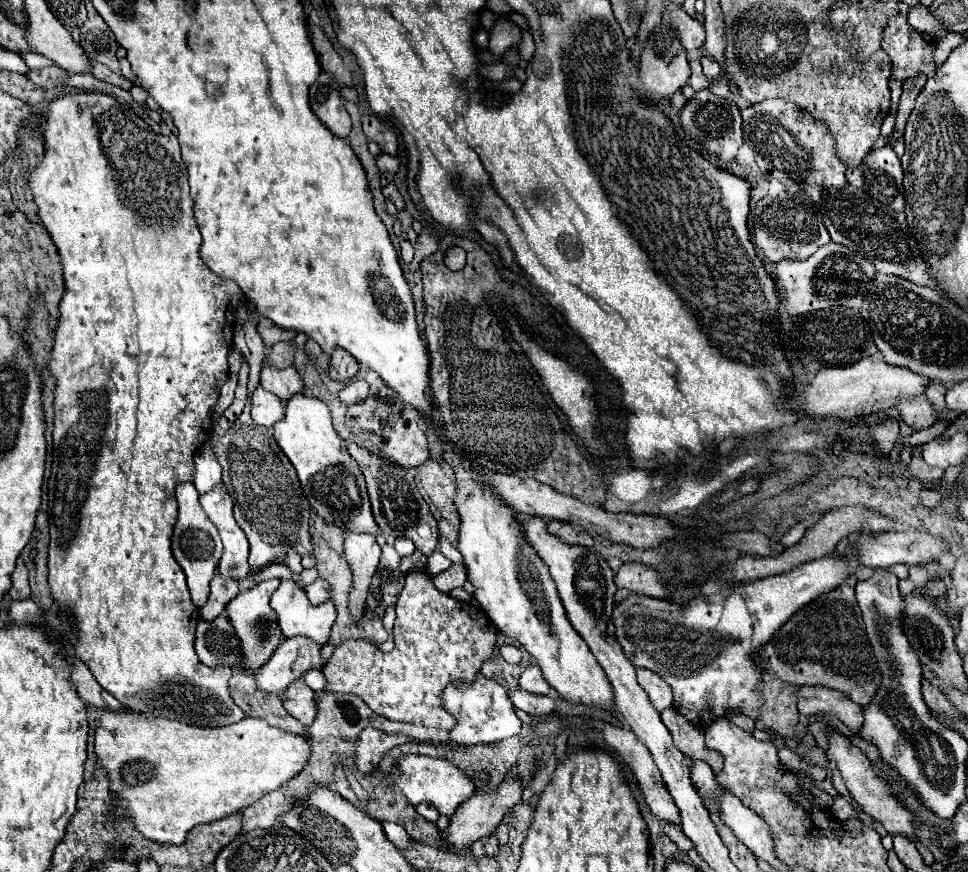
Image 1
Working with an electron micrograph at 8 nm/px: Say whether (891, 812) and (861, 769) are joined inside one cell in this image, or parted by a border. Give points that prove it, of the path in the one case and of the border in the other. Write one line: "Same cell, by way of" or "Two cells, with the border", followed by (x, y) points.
Same cell, by way of (879, 791)

